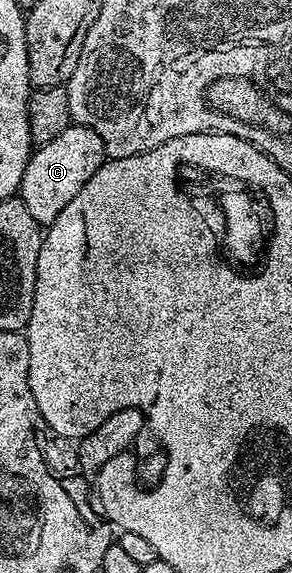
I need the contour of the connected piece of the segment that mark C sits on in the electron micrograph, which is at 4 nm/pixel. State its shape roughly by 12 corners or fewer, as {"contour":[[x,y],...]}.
{"contour":[[71,123],[31,152],[17,196],[49,227],[107,159]]}

